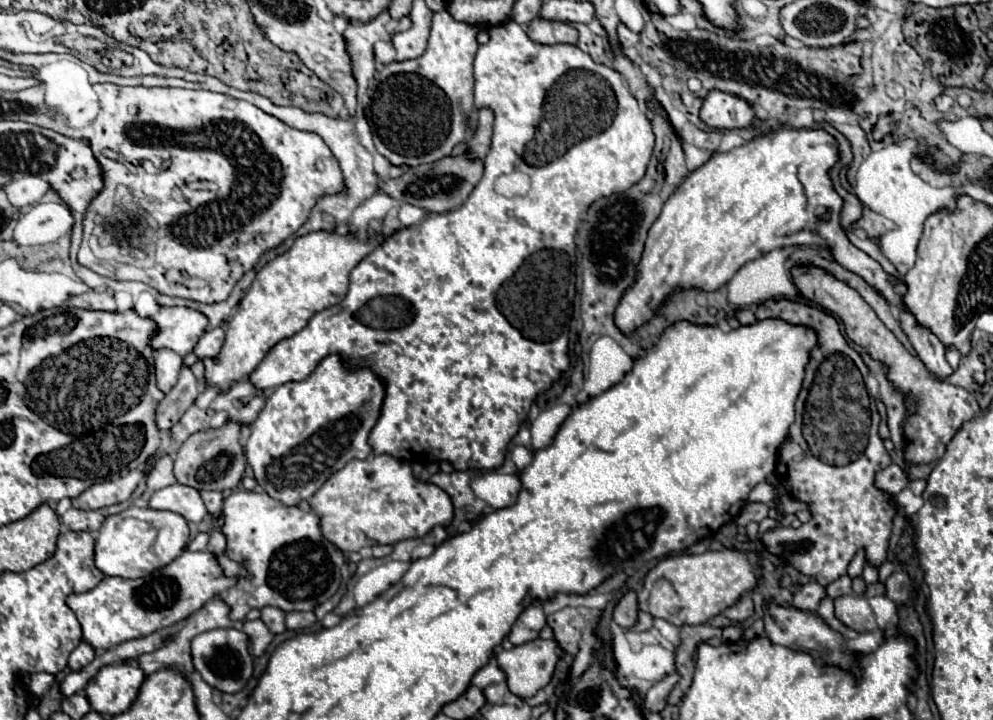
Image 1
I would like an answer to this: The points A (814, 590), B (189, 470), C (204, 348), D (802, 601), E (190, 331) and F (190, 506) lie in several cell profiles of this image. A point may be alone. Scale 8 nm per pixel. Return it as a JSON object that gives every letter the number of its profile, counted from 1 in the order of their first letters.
{"A":1,"B":2,"C":3,"D":1,"E":4,"F":5}

